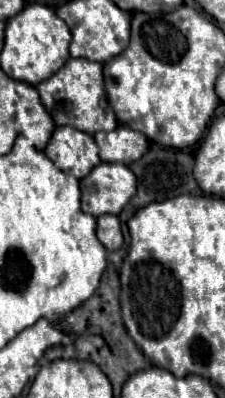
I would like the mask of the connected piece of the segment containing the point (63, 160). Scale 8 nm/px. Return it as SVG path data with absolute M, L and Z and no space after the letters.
M57 127L45 155L61 171L67 171L77 179L83 179L93 167L97 167L97 163L101 163L95 139L75 127Z

